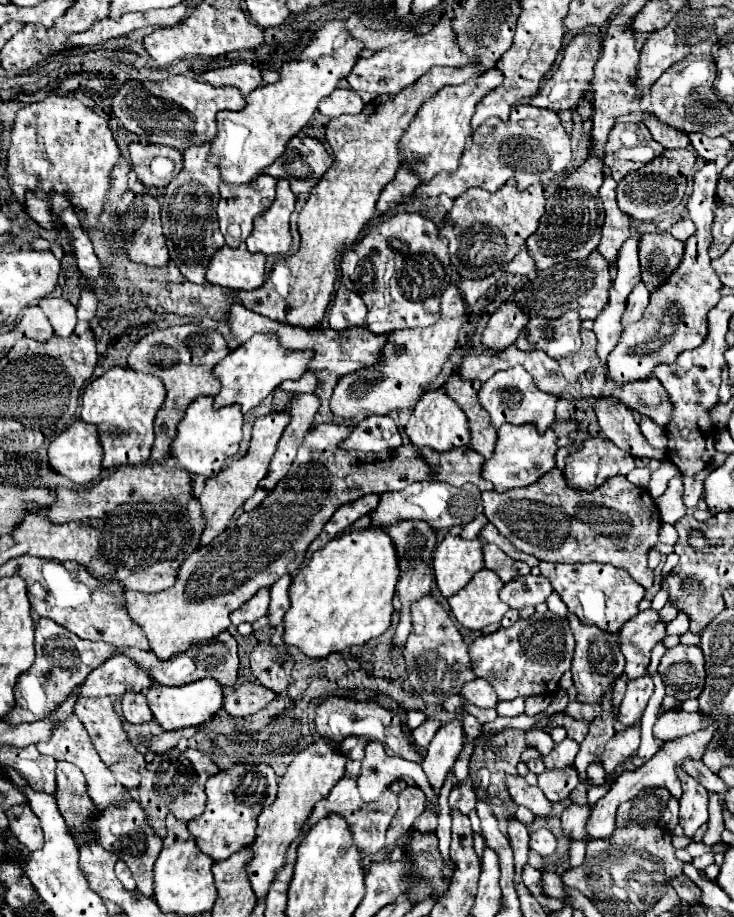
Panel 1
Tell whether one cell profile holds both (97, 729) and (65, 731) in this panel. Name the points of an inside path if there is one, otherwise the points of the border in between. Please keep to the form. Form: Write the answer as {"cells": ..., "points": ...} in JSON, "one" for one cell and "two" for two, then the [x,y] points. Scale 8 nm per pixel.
{"cells":"two","points":[[74,713],[88,731],[88,736],[96,752],[100,755],[102,762],[110,769],[110,772],[116,777],[118,782],[134,791]]}

